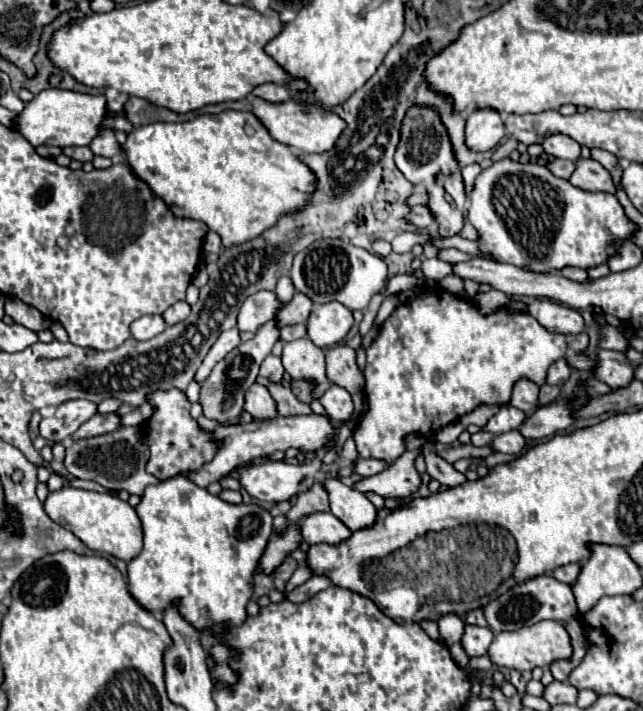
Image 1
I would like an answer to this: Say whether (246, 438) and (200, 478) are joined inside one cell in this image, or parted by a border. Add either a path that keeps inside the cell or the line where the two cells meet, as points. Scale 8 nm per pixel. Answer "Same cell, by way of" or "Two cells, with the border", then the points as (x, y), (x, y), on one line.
Same cell, by way of (228, 451), (216, 473)

